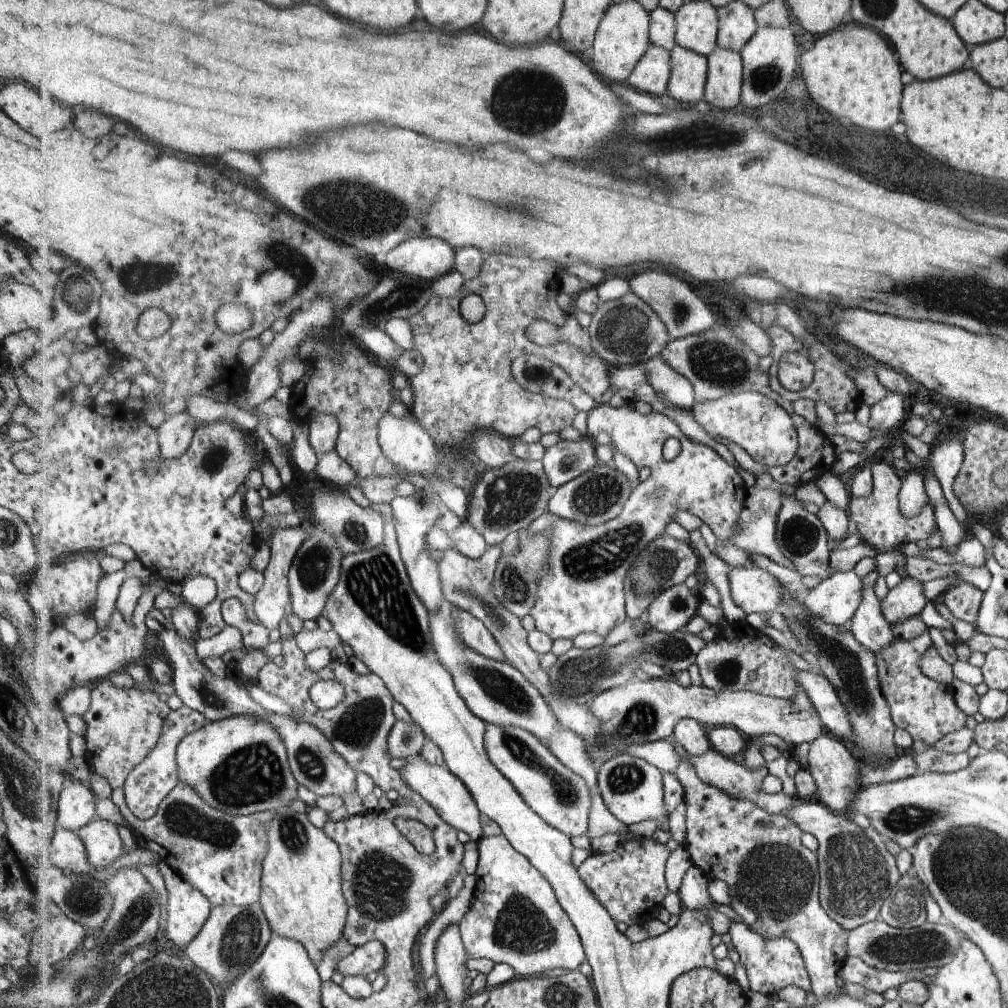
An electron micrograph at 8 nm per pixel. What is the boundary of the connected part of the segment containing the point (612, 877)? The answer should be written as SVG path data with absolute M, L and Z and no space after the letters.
M663 837L633 838L609 854L590 854L579 867L579 874L607 906L615 923L623 922L627 927L633 924L647 926L655 920L659 908L664 908L667 894L670 894L667 864L671 854Z

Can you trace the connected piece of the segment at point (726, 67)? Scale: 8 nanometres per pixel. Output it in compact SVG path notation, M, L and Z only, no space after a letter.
M719 47L708 57L705 99L714 108L729 110L743 100L744 63L742 54Z

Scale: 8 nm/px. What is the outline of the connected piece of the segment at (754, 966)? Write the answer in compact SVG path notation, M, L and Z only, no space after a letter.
M731 922L729 928L734 949L740 956L740 963L748 974L750 989L765 996L780 993L787 986L801 986L805 991L812 991L812 982L804 958L797 944L787 937L763 938L761 934L753 932L743 922Z

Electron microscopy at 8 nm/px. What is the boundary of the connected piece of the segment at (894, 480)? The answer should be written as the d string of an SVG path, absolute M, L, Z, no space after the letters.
M876 463L871 470L873 470L875 478L873 494L869 498L851 496L849 504L850 520L854 521L861 540L865 540L873 549L877 550L888 546L899 549L907 543L915 543L918 540L926 541L931 536L931 532L937 530L935 514L933 514L929 500L925 500L925 506L919 510L917 516L905 518L897 508L897 490L901 486L899 478L893 474L893 470L887 464Z

